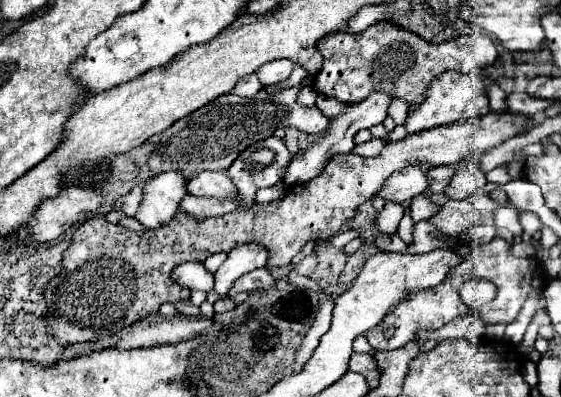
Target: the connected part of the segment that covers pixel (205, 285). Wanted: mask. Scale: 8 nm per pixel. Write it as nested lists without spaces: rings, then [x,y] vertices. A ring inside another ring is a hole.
[[[197,261],[181,263],[179,267],[173,269],[171,275],[181,287],[201,289],[205,293],[213,291],[213,273],[209,273],[203,263],[197,263]]]

